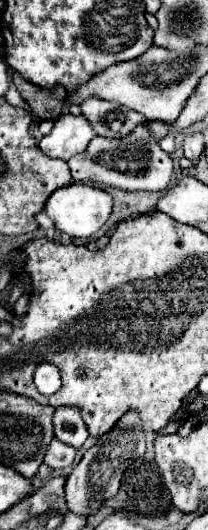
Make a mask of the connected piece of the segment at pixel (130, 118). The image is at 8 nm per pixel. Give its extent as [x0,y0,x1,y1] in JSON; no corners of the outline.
[81,98,147,138]

